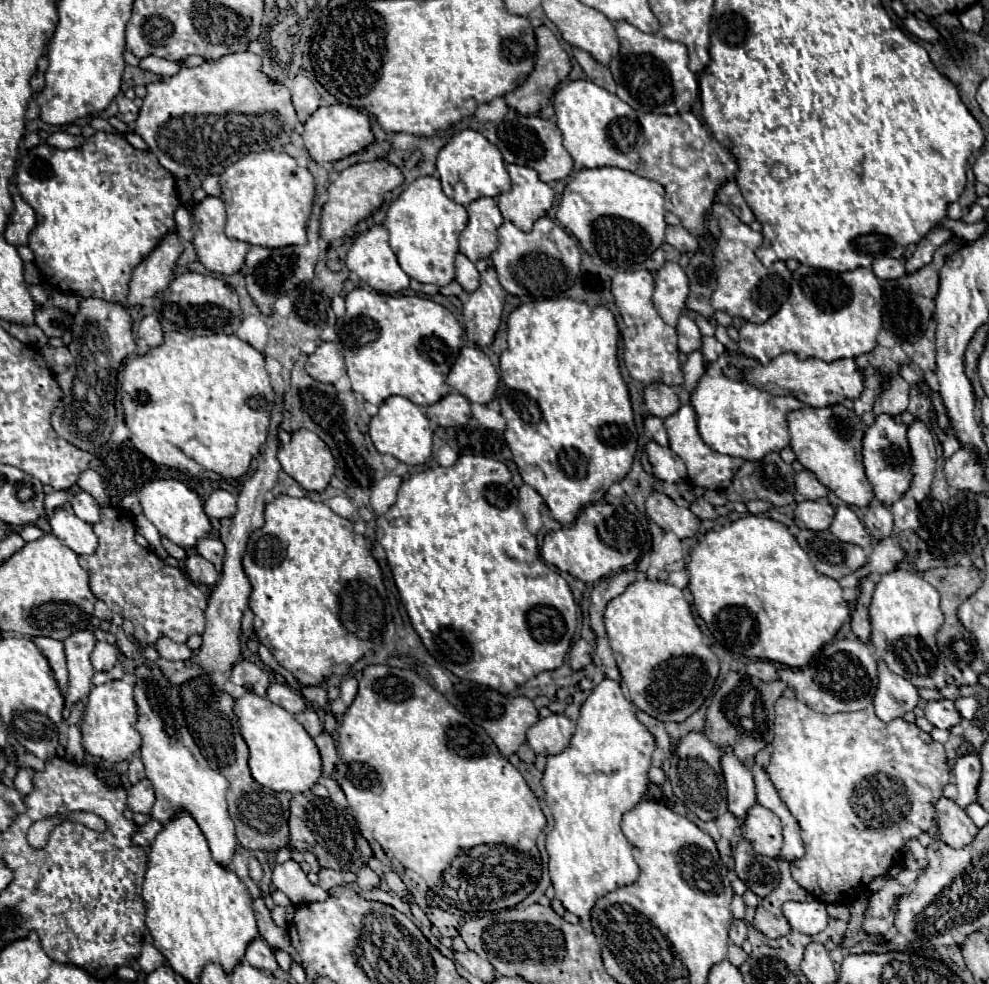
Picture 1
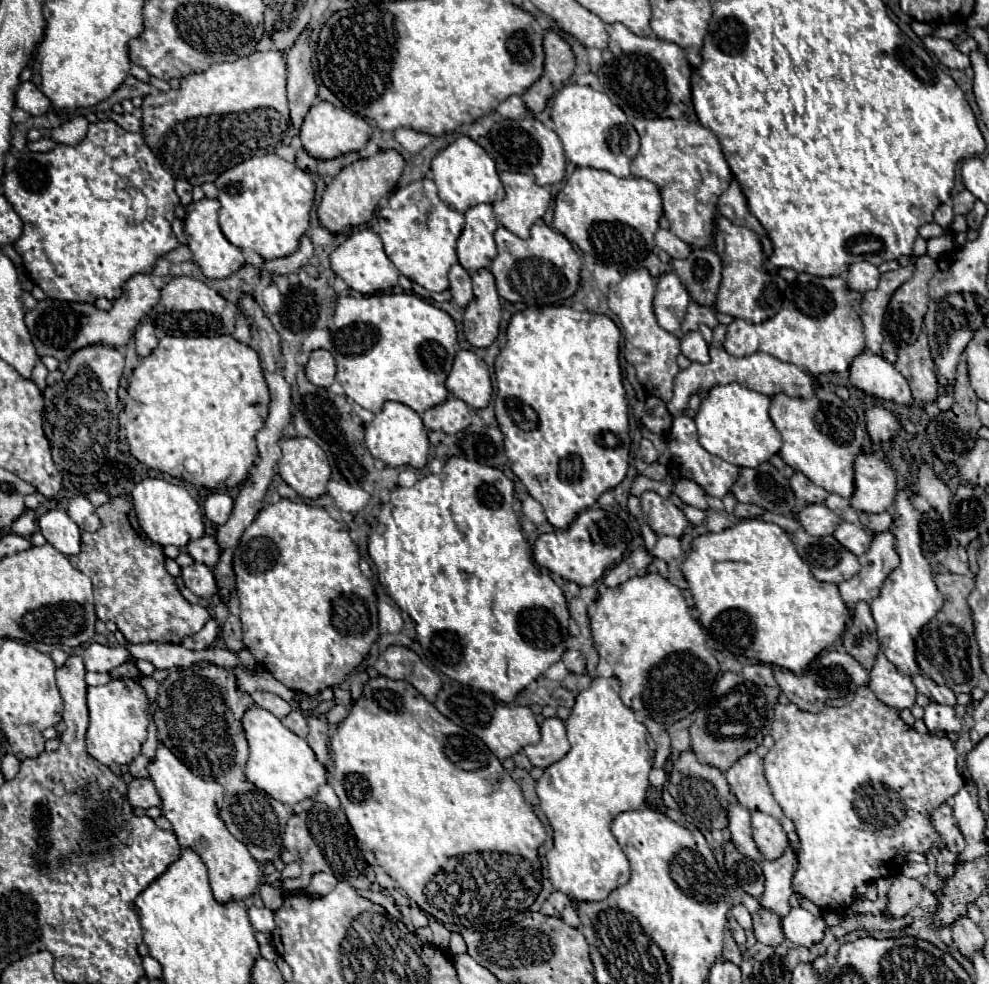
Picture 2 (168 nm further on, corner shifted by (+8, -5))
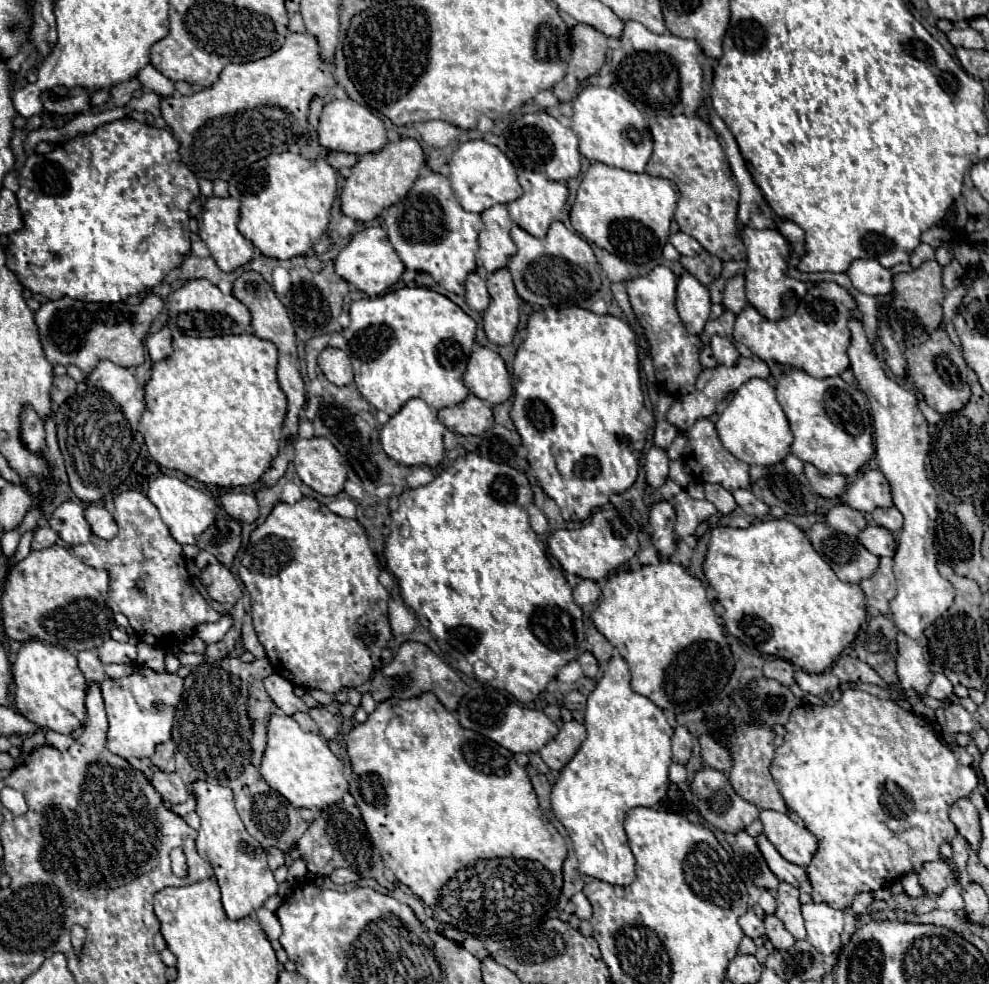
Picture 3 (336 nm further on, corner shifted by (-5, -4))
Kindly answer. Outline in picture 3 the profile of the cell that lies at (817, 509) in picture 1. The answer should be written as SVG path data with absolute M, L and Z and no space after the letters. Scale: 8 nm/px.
M839 503L827 511L827 525L831 525L833 529L845 535L857 535L867 527L867 517L863 511Z

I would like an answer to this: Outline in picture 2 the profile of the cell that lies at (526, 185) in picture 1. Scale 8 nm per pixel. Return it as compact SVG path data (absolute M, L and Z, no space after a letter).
M502 172L500 174L506 198L494 202L496 220L514 232L520 238L530 236L530 226L544 216L550 204L550 190L538 186L534 176L520 172Z

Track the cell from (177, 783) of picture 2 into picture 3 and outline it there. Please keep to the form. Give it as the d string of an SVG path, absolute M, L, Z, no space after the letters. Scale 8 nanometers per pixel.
M209 781L195 783L197 793L197 813L201 817L199 837L197 837L197 853L213 867L215 877L221 889L223 909L229 919L237 921L251 915L255 909L263 907L267 897L277 893L277 881L273 871L267 865L267 855L255 837L249 837L243 821L239 819L233 793L227 787L219 787Z

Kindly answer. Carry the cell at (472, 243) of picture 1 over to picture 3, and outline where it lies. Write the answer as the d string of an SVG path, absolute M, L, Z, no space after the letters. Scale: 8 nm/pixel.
M493 205L481 213L485 229L479 233L477 263L489 273L507 267L509 259L515 255L515 243L509 237L513 221L505 205Z

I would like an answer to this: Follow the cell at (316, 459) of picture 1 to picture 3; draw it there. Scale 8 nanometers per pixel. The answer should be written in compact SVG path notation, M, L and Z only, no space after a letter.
M325 437L295 439L295 471L305 485L321 495L337 495L347 479L347 459Z

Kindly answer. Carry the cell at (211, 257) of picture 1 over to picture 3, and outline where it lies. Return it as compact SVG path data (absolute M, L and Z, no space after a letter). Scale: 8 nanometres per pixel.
M209 197L203 213L201 213L201 223L199 223L199 237L205 241L205 245L209 247L215 263L223 269L223 271L233 271L245 263L251 261L253 257L253 243L247 241L239 229L237 229L237 221L239 221L239 201L233 197Z

